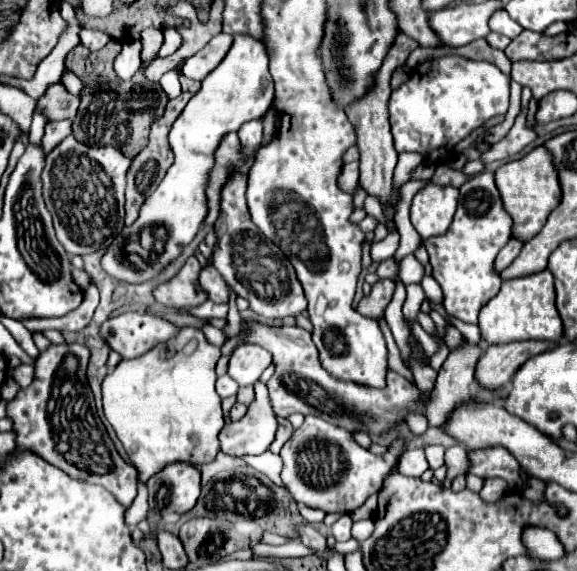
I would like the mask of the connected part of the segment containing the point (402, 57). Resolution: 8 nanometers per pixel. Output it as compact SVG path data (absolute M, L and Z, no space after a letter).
M398 31L398 37L394 39L394 45L388 49L388 55L374 75L374 81L370 85L370 91L366 91L362 97L352 101L346 109L350 113L350 121L356 127L358 133L358 149L360 149L360 183L370 195L378 195L380 201L384 203L388 197L392 197L392 205L398 199L398 193L392 193L392 173L398 161L398 153L392 145L392 135L390 135L390 123L388 123L388 99L390 99L390 77L394 69L402 67L410 51L414 51L418 43L410 37L406 37L402 31Z

